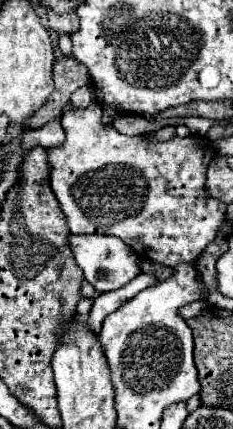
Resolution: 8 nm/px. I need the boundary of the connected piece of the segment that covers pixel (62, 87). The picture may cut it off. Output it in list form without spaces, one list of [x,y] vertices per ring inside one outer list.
[[[59,57],[53,65],[53,81],[55,89],[49,97],[49,101],[29,119],[29,127],[43,127],[53,119],[61,119],[65,105],[71,99],[71,93],[75,93],[79,87],[89,83],[89,75],[85,71],[85,65],[75,61],[73,57]]]

